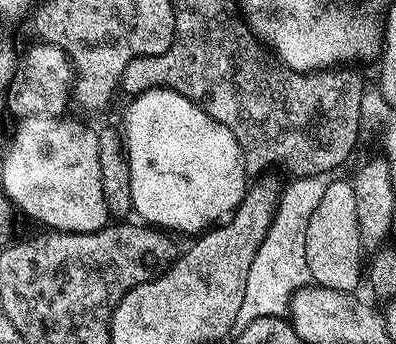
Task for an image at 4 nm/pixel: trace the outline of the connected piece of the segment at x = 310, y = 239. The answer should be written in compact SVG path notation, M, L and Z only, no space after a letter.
M332 179L325 186L325 195L321 202L317 202L317 210L313 210L309 226L305 226L305 262L309 266L311 280L320 288L354 293L359 280L361 284L364 279L365 249L357 220L357 194L350 179Z

